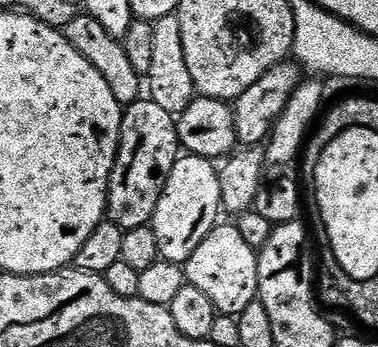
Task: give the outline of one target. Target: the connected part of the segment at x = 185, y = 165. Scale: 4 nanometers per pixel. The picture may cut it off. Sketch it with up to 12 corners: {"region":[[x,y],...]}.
{"region":[[180,155],[151,230],[186,266],[221,221],[214,160]]}

